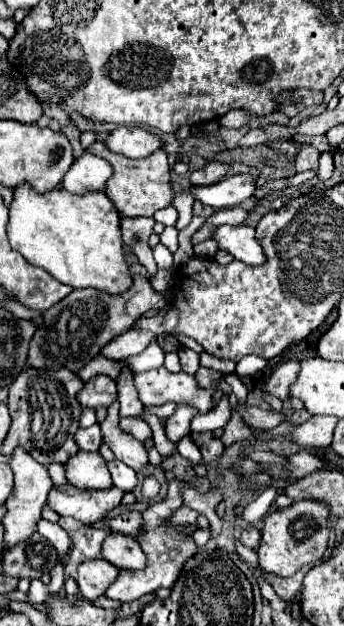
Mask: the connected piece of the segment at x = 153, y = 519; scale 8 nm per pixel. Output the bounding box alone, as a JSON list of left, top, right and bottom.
[105,479,197,603]

